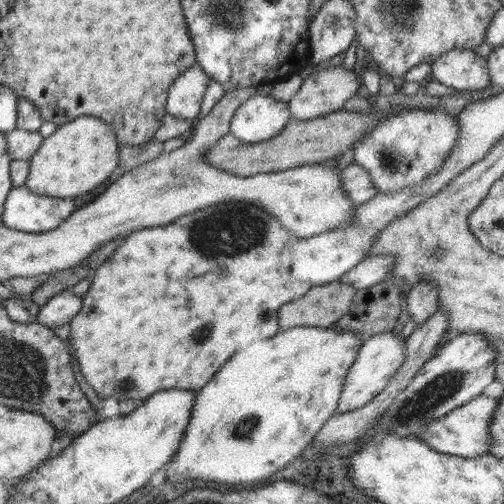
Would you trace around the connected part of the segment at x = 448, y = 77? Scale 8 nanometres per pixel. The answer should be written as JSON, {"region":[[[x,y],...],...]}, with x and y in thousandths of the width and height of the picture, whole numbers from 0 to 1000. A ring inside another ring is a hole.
{"region":[[[897,99],[877,107],[855,125],[855,155],[873,167],[917,179],[946,179],[966,173],[970,147],[966,115],[950,111],[938,99]]]}

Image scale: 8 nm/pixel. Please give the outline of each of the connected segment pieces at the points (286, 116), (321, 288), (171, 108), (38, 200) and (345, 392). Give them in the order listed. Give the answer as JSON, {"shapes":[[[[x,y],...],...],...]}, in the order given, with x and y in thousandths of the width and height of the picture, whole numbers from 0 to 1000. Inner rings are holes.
{"shapes":[[[[508,187],[468,216],[454,262],[480,282],[518,284],[550,272],[577,236],[569,204]]],[[[679,556],[617,567],[599,591],[554,611],[556,655],[593,647],[661,651],[696,613],[704,577]]],[[[387,123],[337,169],[329,224],[369,240],[393,232],[399,222],[397,206],[417,159],[419,155]]],[[[52,367],[24,371],[8,403],[6,444],[44,460],[107,456],[149,415],[147,395],[75,389]]],[[[770,657],[734,667],[716,681],[702,722],[688,738],[671,800],[671,817],[694,817],[726,806],[752,778],[758,778],[772,754],[790,738],[806,706],[804,671],[788,657]]]]}

